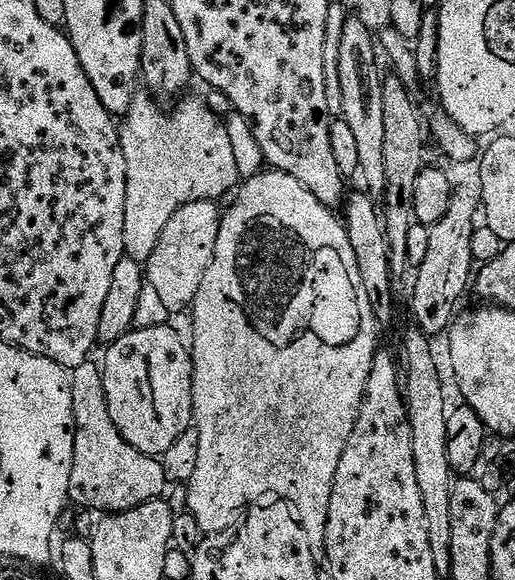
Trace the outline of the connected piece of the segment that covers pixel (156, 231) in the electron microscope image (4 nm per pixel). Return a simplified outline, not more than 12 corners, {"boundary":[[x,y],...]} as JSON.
{"boundary":[[137,94],[118,128],[124,255],[242,180],[227,123],[202,101],[167,116]]}

